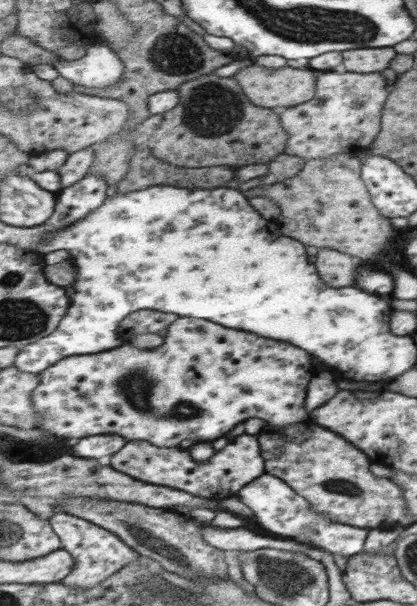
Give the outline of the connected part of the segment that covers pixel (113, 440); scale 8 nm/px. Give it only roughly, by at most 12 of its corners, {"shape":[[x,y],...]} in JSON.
{"shape":[[121,435],[83,437],[78,457],[97,460],[117,454],[128,440]]}

